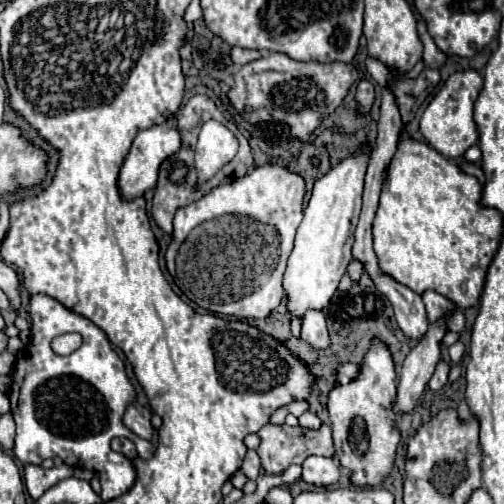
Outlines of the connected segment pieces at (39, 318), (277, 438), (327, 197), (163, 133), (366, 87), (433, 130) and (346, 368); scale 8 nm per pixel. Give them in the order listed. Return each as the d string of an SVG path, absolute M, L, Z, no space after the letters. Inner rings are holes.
M48 295L30 297L30 323L32 341L18 355L12 371L12 385L8 399L16 421L14 453L22 463L40 465L48 457L62 457L66 465L82 467L100 473L104 501L112 501L124 495L136 479L134 463L122 453L112 451L110 441L114 437L126 437L134 441L138 457L150 459L154 445L128 431L122 423L122 415L128 403L134 401L134 387L126 377L126 369L118 353L112 349L106 333L82 315L76 315L62 307ZM62 333L80 333L82 347L72 355L56 355L50 347L52 339Z
M264 425L258 431L262 443L258 447L258 455L262 459L262 469L272 475L282 475L292 463L304 463L310 455L320 455L320 457L332 457L334 455L334 443L332 443L332 433L328 425L322 425L316 431L302 429L302 427L288 427L288 425Z
M362 143L356 153L342 159L314 183L310 201L304 209L304 219L296 233L294 251L288 259L288 269L284 273L290 315L302 317L308 309L324 309L336 293L338 283L352 259L350 251L354 243L354 227L362 209L362 189L368 163L368 143Z
M164 121L158 123L150 129L142 129L132 143L130 153L124 159L124 165L120 169L120 177L118 177L118 185L120 191L126 199L134 199L138 195L144 195L144 191L154 189L156 179L158 179L158 169L162 165L164 159L168 159L170 155L174 155L174 151L178 151L178 147L182 147L182 135L178 135L178 125L176 121Z
M360 81L356 89L356 101L362 111L368 111L374 101L374 85L370 81Z
M470 69L464 73L454 73L426 107L420 119L420 133L426 137L428 145L434 147L444 157L458 159L472 145L478 143L478 131L472 119L472 111L474 111L474 101L478 99L480 91L482 91L482 77L478 71Z
M344 363L340 369L338 369L338 383L346 385L350 381L354 381L358 377L358 371L360 371L360 365L354 365L354 363Z

